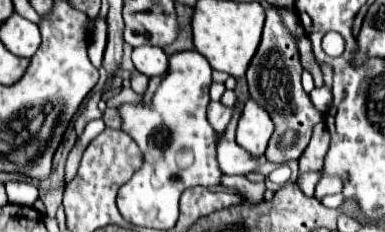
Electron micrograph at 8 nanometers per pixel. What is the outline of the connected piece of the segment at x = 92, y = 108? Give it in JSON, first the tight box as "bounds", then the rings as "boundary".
{"bounds":[74,98,102,138],"boundary":[[[88,98],[84,112],[82,112],[82,114],[76,118],[74,130],[76,130],[78,138],[80,138],[80,134],[82,134],[84,126],[86,126],[90,120],[94,120],[94,118],[102,118],[102,112],[100,112],[100,108],[98,108],[98,102],[100,102],[100,100],[102,100],[102,98]]]}

